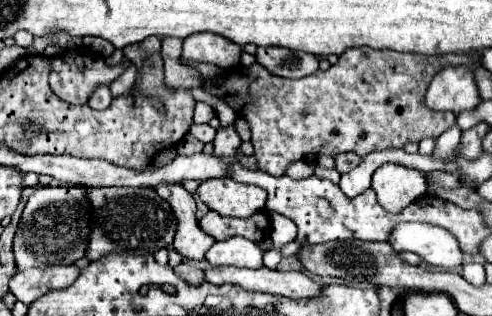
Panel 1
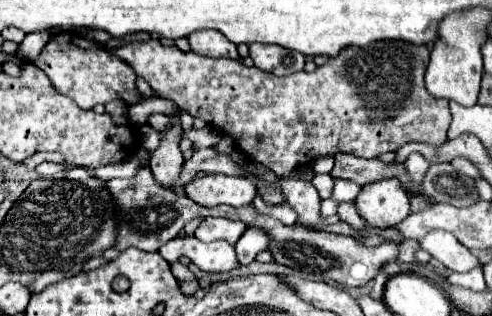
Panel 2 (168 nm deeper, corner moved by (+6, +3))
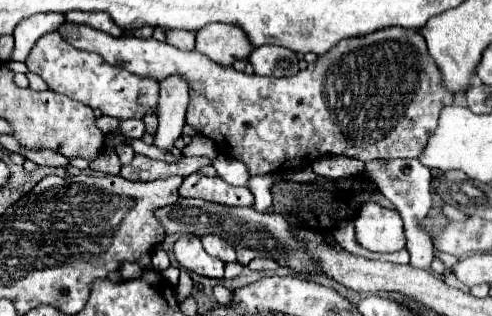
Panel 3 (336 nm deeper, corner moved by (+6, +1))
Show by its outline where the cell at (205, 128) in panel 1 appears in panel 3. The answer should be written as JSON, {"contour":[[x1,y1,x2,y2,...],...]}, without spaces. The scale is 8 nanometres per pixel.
{"contour":[[125,119,121,121,121,133,127,137,143,137,145,133,145,123,143,119]]}

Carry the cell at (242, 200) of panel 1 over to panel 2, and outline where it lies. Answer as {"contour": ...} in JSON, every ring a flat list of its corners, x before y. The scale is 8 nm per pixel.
{"contour":[[221,173,193,179,183,189,187,197,191,197,197,205,203,207,213,205,243,207,249,205,257,195,257,187,253,181,245,177,227,177]]}

